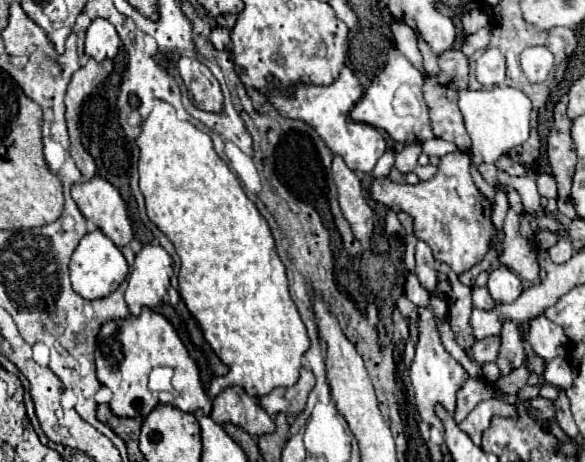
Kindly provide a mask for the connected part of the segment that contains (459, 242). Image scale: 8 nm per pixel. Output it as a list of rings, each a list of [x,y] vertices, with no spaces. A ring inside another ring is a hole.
[[[447,153],[441,157],[437,175],[429,181],[409,185],[409,183],[395,183],[383,177],[373,179],[369,187],[369,193],[377,203],[389,209],[397,207],[399,211],[409,213],[413,217],[415,237],[431,247],[433,257],[437,261],[447,263],[457,273],[467,271],[463,267],[473,267],[483,259],[493,235],[493,223],[489,219],[491,203],[475,187],[469,173],[469,163],[471,159],[467,153]]]

